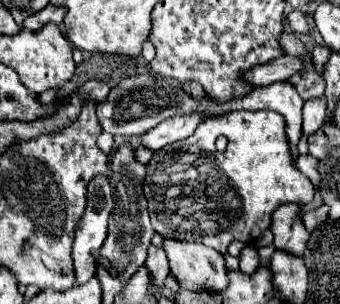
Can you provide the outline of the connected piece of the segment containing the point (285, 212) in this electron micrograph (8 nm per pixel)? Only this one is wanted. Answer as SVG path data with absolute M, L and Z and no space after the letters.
M283 204L281 208L277 208L277 212L273 212L271 220L275 248L291 252L295 256L303 254L309 238L309 232L301 220L301 210L301 204Z

